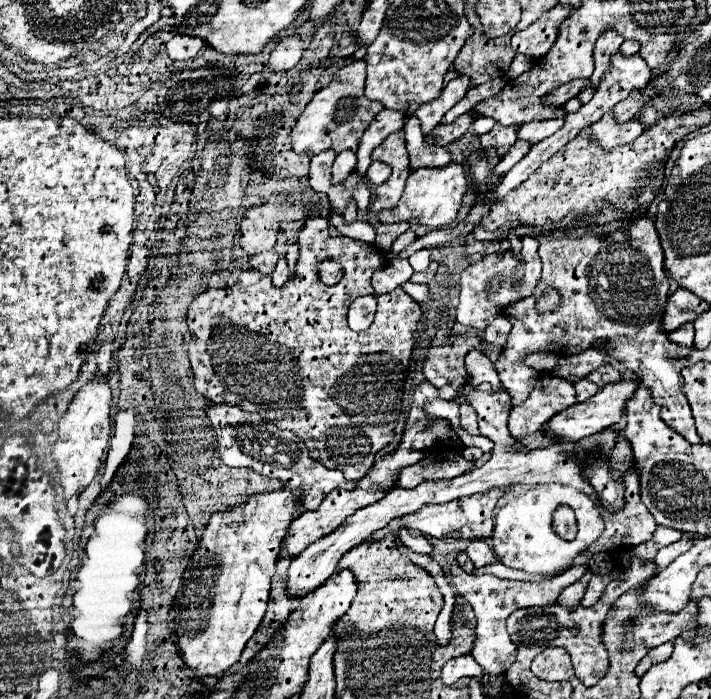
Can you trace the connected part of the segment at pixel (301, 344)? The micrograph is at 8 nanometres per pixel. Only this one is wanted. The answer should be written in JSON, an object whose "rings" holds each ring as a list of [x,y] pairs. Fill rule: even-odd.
{"rings":[[[325,216],[307,220],[299,234],[297,276],[287,280],[285,286],[275,288],[271,276],[251,268],[241,272],[233,286],[209,288],[193,298],[187,312],[187,324],[191,330],[189,360],[195,374],[195,390],[215,404],[237,404],[245,412],[257,412],[263,420],[291,430],[307,444],[313,460],[319,460],[327,468],[341,470],[347,480],[361,480],[373,468],[381,448],[391,444],[395,436],[395,424],[401,418],[403,374],[407,374],[413,352],[413,334],[421,320],[419,304],[397,288],[391,294],[379,296],[381,308],[369,330],[353,332],[349,328],[347,310],[353,298],[373,294],[371,276],[383,266],[385,256],[371,250],[365,242],[331,236],[329,220]],[[359,254],[363,260],[351,260],[351,256]],[[323,260],[337,260],[343,266],[345,276],[339,284],[325,286],[319,282],[317,264]],[[293,348],[303,350],[303,354],[293,352]]]}

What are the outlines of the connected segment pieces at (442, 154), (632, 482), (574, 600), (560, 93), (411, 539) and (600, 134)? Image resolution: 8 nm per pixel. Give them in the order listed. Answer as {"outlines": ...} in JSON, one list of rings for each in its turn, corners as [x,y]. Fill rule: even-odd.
{"outlines":[[[[409,116],[405,120],[405,134],[407,134],[407,150],[409,150],[409,170],[415,172],[421,166],[423,168],[443,168],[451,162],[449,152],[443,146],[426,144],[425,135],[421,132],[419,120],[415,116]]],[[[631,466],[631,470],[625,474],[623,482],[625,482],[625,488],[627,488],[627,492],[625,492],[625,500],[627,500],[627,502],[625,502],[625,508],[619,510],[619,512],[615,512],[615,514],[609,514],[609,512],[597,502],[597,508],[601,510],[603,520],[605,520],[603,536],[601,536],[587,552],[583,552],[583,554],[579,554],[579,556],[575,558],[575,566],[577,566],[577,564],[587,564],[589,558],[591,558],[593,554],[597,554],[597,552],[611,552],[611,550],[617,550],[619,546],[637,546],[637,544],[643,544],[643,542],[651,540],[651,536],[653,536],[653,532],[655,532],[657,526],[655,526],[655,520],[653,520],[651,512],[649,512],[649,510],[645,508],[645,504],[639,500],[639,476],[637,476],[635,466]]],[[[587,572],[581,580],[577,580],[575,584],[571,584],[569,588],[565,588],[565,590],[561,592],[561,596],[559,596],[559,600],[557,600],[557,602],[559,602],[561,606],[569,606],[569,608],[577,606],[577,604],[581,602],[583,594],[585,594],[585,588],[587,588],[589,578],[591,578],[591,572]]],[[[581,78],[581,80],[567,82],[563,84],[561,88],[557,88],[555,92],[551,92],[551,94],[547,96],[545,102],[551,104],[551,106],[562,106],[571,98],[576,97],[579,92],[586,87],[594,87],[589,78]]],[[[402,528],[399,531],[399,538],[401,538],[401,542],[411,550],[411,552],[415,552],[415,554],[425,554],[425,556],[431,556],[433,554],[433,544],[431,544],[431,540],[425,540],[423,536],[411,536],[409,534],[408,529]]],[[[609,110],[597,124],[591,126],[591,130],[593,130],[593,140],[599,142],[603,148],[607,148],[607,146],[617,146],[617,144],[629,144],[631,140],[641,136],[641,132],[645,130],[645,124],[639,120],[617,124],[613,110]]]]}

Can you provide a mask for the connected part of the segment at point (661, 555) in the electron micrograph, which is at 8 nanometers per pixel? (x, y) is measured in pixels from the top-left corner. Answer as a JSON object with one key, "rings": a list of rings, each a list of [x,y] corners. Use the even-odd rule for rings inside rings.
{"rings":[[[683,534],[683,538],[681,538],[681,540],[677,540],[675,544],[661,548],[661,550],[657,552],[657,556],[655,556],[657,572],[659,572],[659,570],[663,570],[667,564],[671,564],[677,556],[681,556],[683,552],[687,552],[687,550],[691,548],[691,544],[693,544],[693,536],[691,536],[691,534]]]}

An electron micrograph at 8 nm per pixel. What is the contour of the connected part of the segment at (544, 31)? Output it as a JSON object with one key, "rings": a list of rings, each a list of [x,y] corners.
{"rings":[[[557,4],[547,14],[543,14],[539,20],[535,20],[529,28],[515,32],[511,40],[511,48],[515,52],[541,58],[557,40],[559,26],[569,16],[569,12],[571,12],[571,6]]]}

